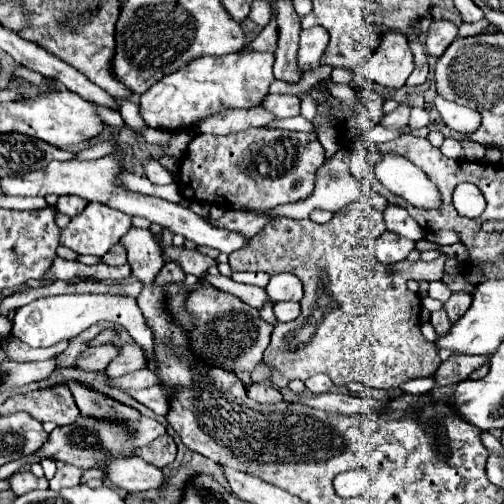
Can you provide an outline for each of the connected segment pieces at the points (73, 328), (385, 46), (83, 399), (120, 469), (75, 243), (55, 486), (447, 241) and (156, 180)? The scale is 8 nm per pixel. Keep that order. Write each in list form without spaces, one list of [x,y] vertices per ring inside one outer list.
[[[69,294],[69,296],[53,296],[53,298],[35,300],[17,310],[17,314],[13,318],[13,334],[21,342],[31,344],[31,346],[55,346],[61,340],[75,338],[85,328],[89,328],[97,322],[111,322],[111,324],[125,328],[131,334],[131,338],[139,346],[147,348],[147,352],[151,354],[151,348],[153,348],[151,330],[147,328],[145,320],[143,320],[137,300],[133,296],[125,296],[125,294],[117,294],[117,296],[113,296],[113,294]]]
[[[397,32],[383,36],[381,46],[371,54],[369,62],[363,66],[365,80],[387,88],[401,88],[409,74],[413,72],[413,54],[405,36]]]
[[[71,382],[69,384],[69,390],[81,410],[81,414],[85,416],[95,416],[95,418],[111,418],[111,420],[129,420],[129,418],[139,418],[139,412],[125,406],[125,404],[119,404],[99,392],[93,392],[89,390],[87,386],[83,384],[77,384],[77,382]]]
[[[115,458],[109,464],[105,476],[117,486],[127,492],[145,492],[145,490],[163,490],[165,488],[165,474],[157,468],[147,464],[141,458]]]
[[[91,202],[61,228],[59,242],[77,254],[103,256],[131,228],[131,216],[101,202]]]
[[[65,464],[65,466],[57,468],[55,478],[49,482],[49,484],[51,484],[51,490],[61,490],[61,488],[67,488],[67,486],[77,486],[77,484],[81,484],[83,472],[85,472],[83,468],[73,466],[73,464]]]
[[[437,230],[437,232],[425,232],[425,240],[437,244],[437,246],[451,246],[455,242],[459,242],[457,234],[451,230]]]
[[[145,160],[145,174],[153,184],[171,184],[173,182],[173,176],[157,160]]]

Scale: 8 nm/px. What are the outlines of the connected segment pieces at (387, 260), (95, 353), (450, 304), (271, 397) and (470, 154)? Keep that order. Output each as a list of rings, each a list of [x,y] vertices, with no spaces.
[[[385,232],[377,240],[377,258],[383,264],[395,264],[407,258],[407,254],[415,248],[415,242],[403,236],[397,236],[393,232]]]
[[[89,346],[75,362],[75,368],[83,370],[83,372],[103,372],[107,368],[107,364],[111,362],[111,358],[115,358],[117,348],[115,346]]]
[[[463,292],[451,294],[451,298],[445,302],[445,310],[451,324],[455,324],[467,312],[467,308],[471,306],[471,298],[473,298],[471,294],[463,294]]]
[[[251,384],[247,392],[249,392],[249,396],[253,400],[259,400],[263,404],[273,404],[273,402],[283,400],[281,392],[275,386],[271,386],[271,384]]]
[[[463,138],[463,140],[461,140],[461,146],[463,146],[463,150],[465,150],[465,158],[467,158],[467,160],[483,160],[485,148],[483,148],[481,144],[475,144],[475,142]]]

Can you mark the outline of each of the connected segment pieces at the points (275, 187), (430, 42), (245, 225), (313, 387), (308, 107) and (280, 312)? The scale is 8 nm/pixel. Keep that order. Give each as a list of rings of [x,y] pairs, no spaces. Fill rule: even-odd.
[[[249,128],[227,136],[199,134],[183,156],[179,188],[191,202],[275,208],[311,196],[315,174],[323,162],[325,150],[315,132]]]
[[[445,18],[441,20],[433,20],[427,32],[427,40],[425,40],[425,48],[431,56],[439,58],[447,46],[457,38],[457,26]]]
[[[227,210],[219,220],[209,218],[209,222],[215,224],[217,228],[237,232],[241,236],[255,236],[267,224],[267,220],[271,220],[271,218],[255,216],[255,214],[247,214],[247,212],[235,212],[235,210]]]
[[[323,374],[311,376],[311,378],[305,382],[305,386],[307,386],[309,392],[313,392],[313,394],[323,394],[323,392],[329,392],[329,390],[333,388],[331,378],[329,378],[329,376],[323,376]]]
[[[301,92],[299,98],[301,98],[301,114],[303,114],[307,120],[313,120],[313,116],[315,116],[315,112],[317,112],[317,102],[311,100],[311,96],[309,96],[307,92]]]
[[[279,302],[279,304],[273,304],[273,312],[277,322],[291,322],[301,314],[301,306],[295,302]]]

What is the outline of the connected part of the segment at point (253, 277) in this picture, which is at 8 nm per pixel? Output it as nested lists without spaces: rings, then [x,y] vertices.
[[[235,272],[235,274],[231,274],[231,278],[241,284],[253,284],[253,286],[265,288],[269,284],[271,276],[265,272]]]

